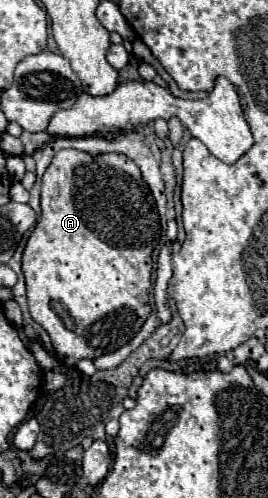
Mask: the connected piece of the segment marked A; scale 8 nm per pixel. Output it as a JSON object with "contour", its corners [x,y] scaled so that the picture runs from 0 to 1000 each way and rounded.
{"contour":[[[250,301],[235,309],[205,309],[198,325],[160,349],[153,361],[153,434],[138,442],[138,454],[123,470],[101,482],[93,506],[86,506],[86,550],[101,566],[101,606],[108,606],[108,627],[131,647],[146,647],[175,671],[190,675],[198,699],[228,715],[272,715],[287,723],[302,719],[369,719],[384,707],[429,707],[437,699],[466,695],[534,655],[549,635],[563,631],[556,614],[556,578],[563,578],[563,546],[571,546],[571,502],[586,498],[601,478],[601,454],[593,454],[593,426],[578,414],[578,398],[556,386],[549,369],[526,357],[519,337],[459,309],[369,309],[340,313],[302,301]]]}

